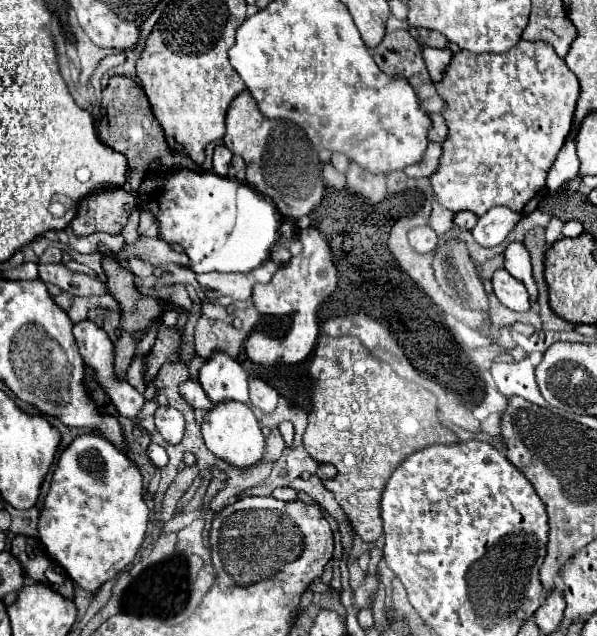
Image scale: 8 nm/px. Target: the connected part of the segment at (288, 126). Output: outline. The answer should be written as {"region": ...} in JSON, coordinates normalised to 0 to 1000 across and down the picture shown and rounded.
{"region":[[[405,145],[389,157],[379,182],[375,226],[389,242],[409,248],[412,286],[439,308],[449,308],[476,343],[499,346],[503,340],[519,336],[539,318],[546,302],[539,283],[539,258],[513,208],[486,189],[452,189],[439,182],[419,145]]]}

